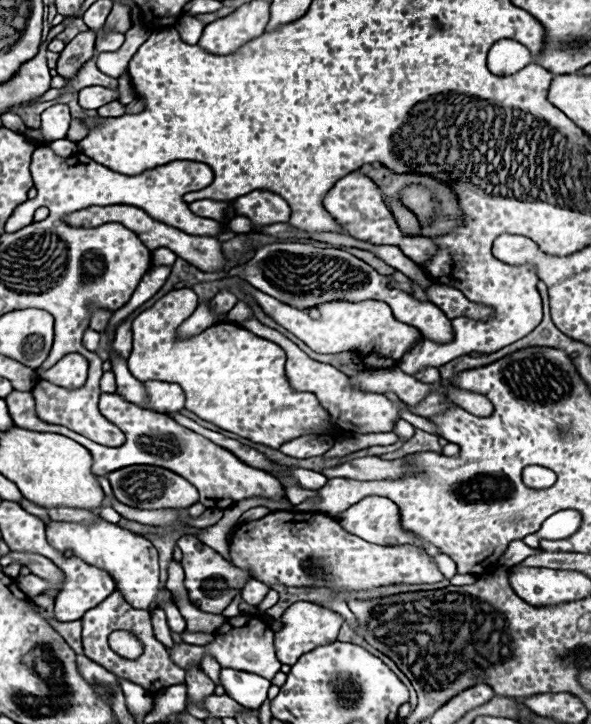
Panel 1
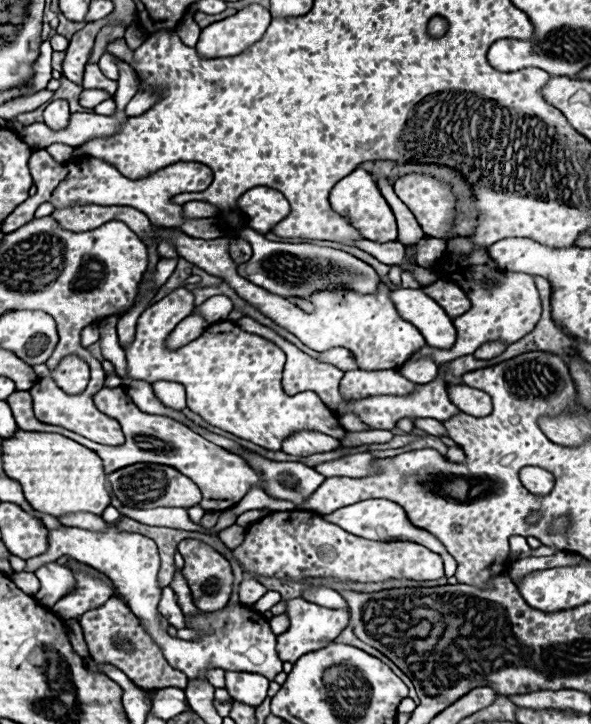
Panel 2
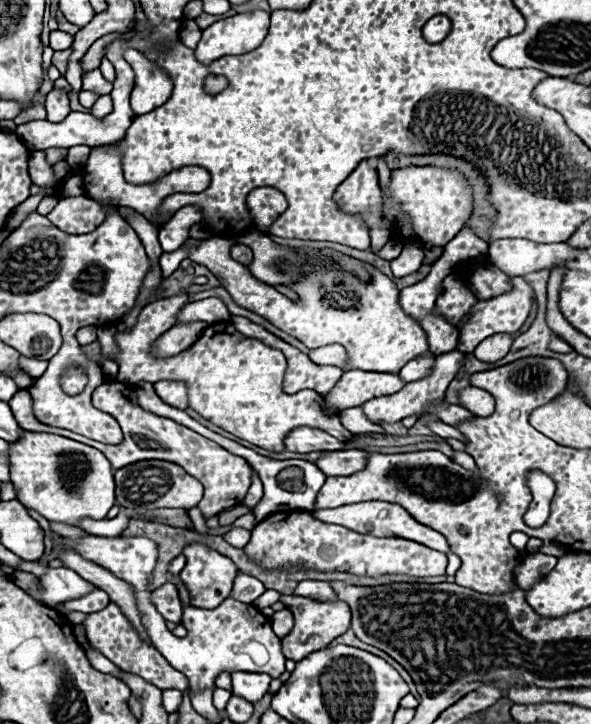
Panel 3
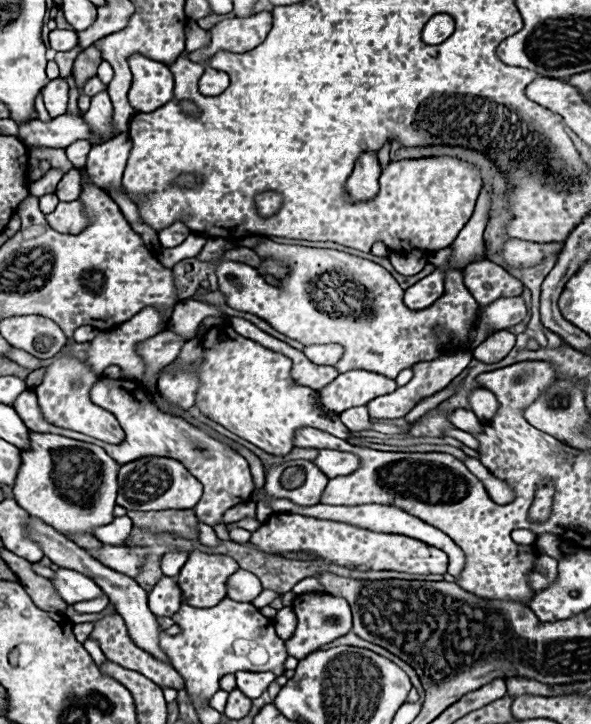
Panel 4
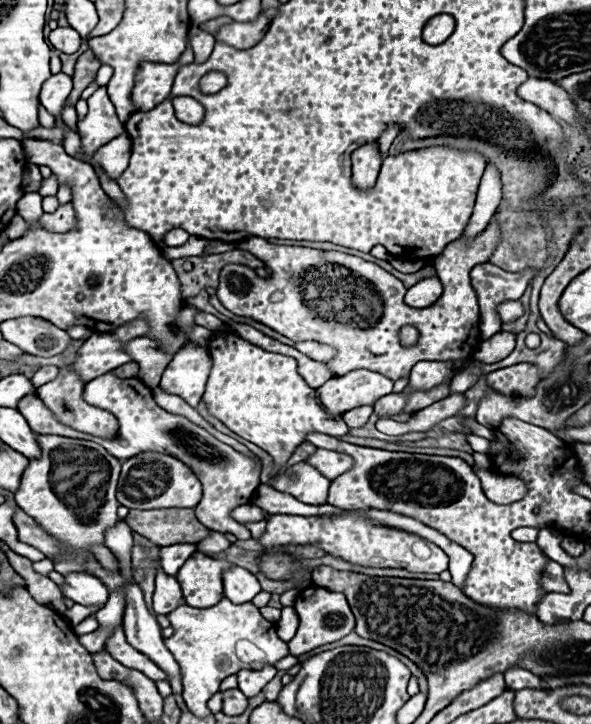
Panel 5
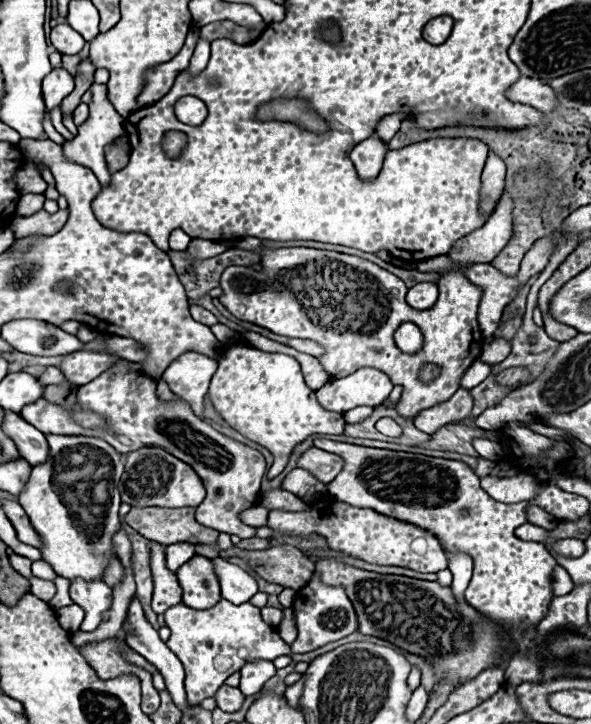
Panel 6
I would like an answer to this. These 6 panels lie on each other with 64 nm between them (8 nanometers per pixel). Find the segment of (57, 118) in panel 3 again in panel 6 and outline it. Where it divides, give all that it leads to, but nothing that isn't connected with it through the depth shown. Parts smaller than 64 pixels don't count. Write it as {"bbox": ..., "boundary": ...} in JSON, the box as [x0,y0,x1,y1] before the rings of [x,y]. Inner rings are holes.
{"bbox":[42,68,74,110],"boundary":[[[64,68],[52,70],[42,80],[42,96],[44,96],[46,108],[54,110],[56,106],[60,106],[62,98],[66,98],[66,94],[70,94],[70,90],[74,90],[74,76],[70,76]]]}

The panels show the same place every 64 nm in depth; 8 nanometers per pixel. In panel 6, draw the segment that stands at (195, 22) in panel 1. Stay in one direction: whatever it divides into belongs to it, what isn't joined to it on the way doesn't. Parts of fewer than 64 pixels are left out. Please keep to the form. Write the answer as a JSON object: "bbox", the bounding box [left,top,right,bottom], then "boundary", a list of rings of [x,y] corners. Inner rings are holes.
{"bbox":[188,38,210,74],"boundary":[[[198,38],[196,50],[194,50],[194,56],[192,56],[192,60],[190,60],[188,72],[192,72],[192,74],[202,72],[202,70],[206,68],[206,64],[208,64],[208,58],[210,58],[210,40]]]}

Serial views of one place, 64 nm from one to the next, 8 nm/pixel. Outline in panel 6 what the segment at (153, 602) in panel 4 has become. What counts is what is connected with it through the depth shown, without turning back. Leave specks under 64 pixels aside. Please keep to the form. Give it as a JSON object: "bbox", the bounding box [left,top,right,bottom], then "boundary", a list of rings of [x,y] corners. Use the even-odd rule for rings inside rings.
{"bbox":[150,542,182,614],"boundary":[[[152,542],[150,550],[150,568],[154,578],[154,596],[152,596],[152,610],[156,614],[164,614],[170,606],[182,602],[182,588],[178,586],[176,574],[166,568],[164,560],[164,546]]]}

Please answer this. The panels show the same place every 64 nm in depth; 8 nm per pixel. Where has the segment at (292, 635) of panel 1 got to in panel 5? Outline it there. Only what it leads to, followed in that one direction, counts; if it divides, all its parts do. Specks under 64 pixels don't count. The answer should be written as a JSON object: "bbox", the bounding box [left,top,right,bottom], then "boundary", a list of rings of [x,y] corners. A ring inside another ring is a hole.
{"bbox":[288,586,354,656],"boundary":[[[318,586],[306,588],[296,596],[294,610],[300,618],[300,626],[296,630],[296,636],[288,642],[292,656],[300,656],[300,654],[306,654],[306,652],[322,646],[322,644],[330,644],[334,640],[340,640],[354,630],[352,610],[346,602],[346,596],[340,594],[340,592],[330,592],[330,590],[318,588]]]}

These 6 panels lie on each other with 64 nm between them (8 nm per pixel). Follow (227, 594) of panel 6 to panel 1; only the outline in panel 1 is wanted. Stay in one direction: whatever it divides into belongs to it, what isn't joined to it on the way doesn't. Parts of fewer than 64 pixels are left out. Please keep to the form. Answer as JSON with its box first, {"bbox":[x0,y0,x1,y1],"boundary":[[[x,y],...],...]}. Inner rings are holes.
{"bbox":[242,580,268,606],"boundary":[[[250,580],[250,582],[246,582],[246,586],[242,588],[242,598],[250,604],[250,606],[260,606],[260,602],[264,600],[264,596],[268,594],[268,586],[266,584],[262,584],[262,582],[258,582],[258,580]]]}

